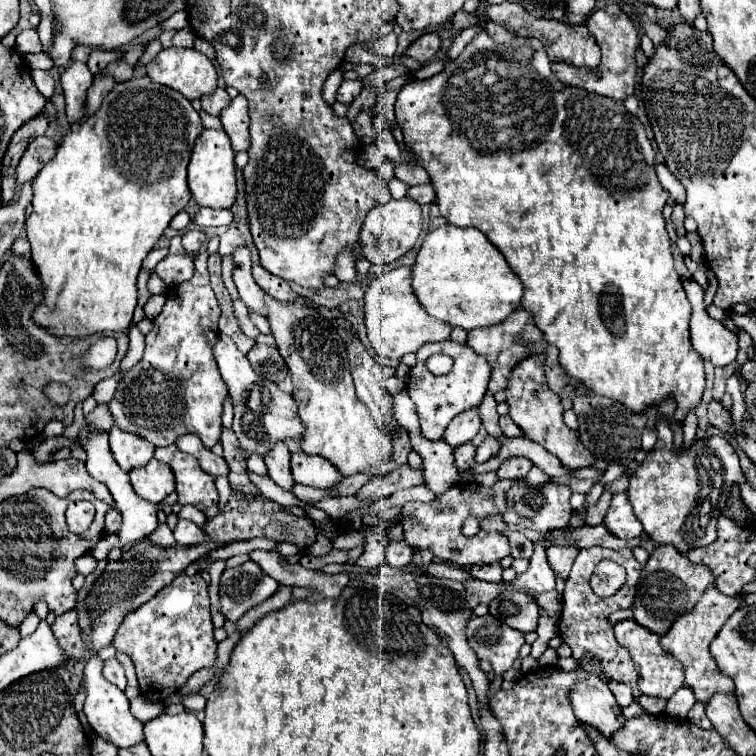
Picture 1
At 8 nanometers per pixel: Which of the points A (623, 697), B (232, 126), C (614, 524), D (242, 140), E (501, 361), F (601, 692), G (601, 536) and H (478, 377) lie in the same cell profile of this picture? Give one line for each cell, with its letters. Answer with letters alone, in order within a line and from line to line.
A
B D
C
E
F
G
H

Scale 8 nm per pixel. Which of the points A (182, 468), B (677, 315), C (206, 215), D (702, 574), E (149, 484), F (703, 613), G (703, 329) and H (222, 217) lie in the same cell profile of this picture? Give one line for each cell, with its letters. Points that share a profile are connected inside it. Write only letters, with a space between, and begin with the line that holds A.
A
B
C H
D
E
F
G

